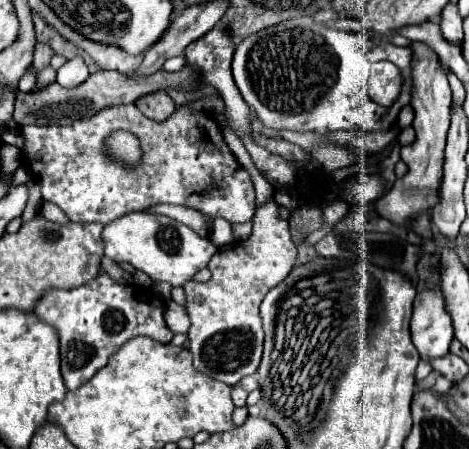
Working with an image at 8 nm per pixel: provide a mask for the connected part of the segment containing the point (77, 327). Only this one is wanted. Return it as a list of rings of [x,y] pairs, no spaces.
[[[99,273],[93,281],[71,291],[47,291],[35,307],[35,315],[57,329],[61,347],[61,375],[65,387],[75,391],[89,381],[101,367],[107,365],[109,357],[117,353],[129,339],[145,335],[159,343],[169,343],[173,333],[167,329],[163,319],[163,303],[147,287],[119,285],[105,273]]]

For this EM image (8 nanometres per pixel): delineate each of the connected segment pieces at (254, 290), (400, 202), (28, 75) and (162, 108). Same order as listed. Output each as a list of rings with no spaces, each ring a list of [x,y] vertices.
[[[269,197],[255,209],[253,233],[245,241],[237,241],[231,247],[223,247],[211,257],[211,279],[205,283],[187,281],[183,289],[173,289],[171,299],[185,307],[191,317],[189,351],[193,353],[193,365],[207,377],[235,385],[241,377],[257,371],[263,353],[263,327],[259,317],[259,305],[265,293],[287,277],[295,265],[297,247],[291,241],[289,225],[279,217],[279,205],[275,197]]]
[[[413,43],[411,49],[415,55],[415,63],[413,63],[413,79],[415,79],[413,95],[415,97],[411,101],[411,107],[415,109],[413,129],[417,133],[417,139],[415,143],[405,145],[401,149],[401,159],[407,163],[409,171],[403,177],[399,177],[381,199],[375,201],[375,211],[397,225],[411,221],[417,213],[431,209],[437,201],[441,173],[443,173],[443,149],[445,149],[445,137],[449,129],[449,111],[451,111],[451,89],[449,89],[445,73],[441,71],[441,63],[437,55],[433,53],[431,47],[423,43]]]
[[[29,70],[25,72],[23,77],[19,80],[18,90],[23,93],[28,93],[35,88],[37,74]]]
[[[149,93],[147,97],[139,97],[135,105],[145,117],[153,121],[165,121],[175,111],[175,103],[167,93]]]

